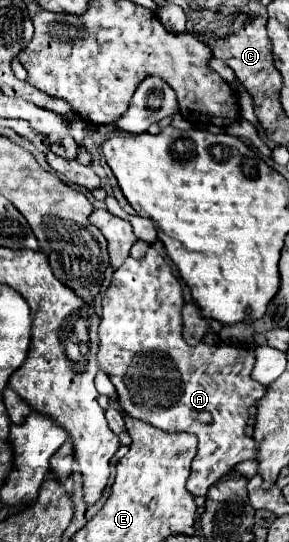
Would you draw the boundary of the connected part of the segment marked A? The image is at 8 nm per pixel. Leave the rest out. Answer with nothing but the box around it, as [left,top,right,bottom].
[97,249,267,497]

